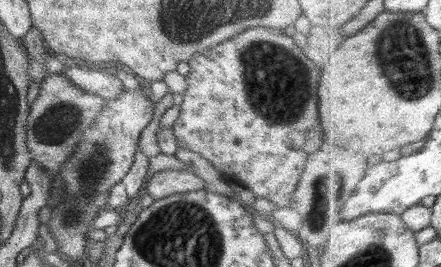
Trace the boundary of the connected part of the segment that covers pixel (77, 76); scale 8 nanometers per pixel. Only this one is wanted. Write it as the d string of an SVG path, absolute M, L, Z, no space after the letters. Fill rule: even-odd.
M70 65L61 71L68 81L72 81L78 89L98 95L104 100L112 100L116 98L124 86L118 76L110 73L97 71L95 68L87 66Z

